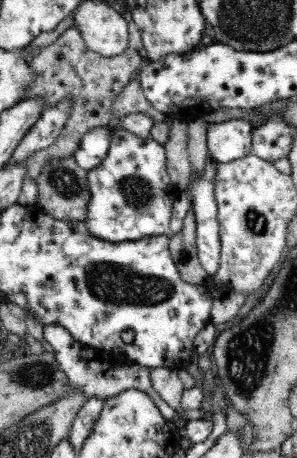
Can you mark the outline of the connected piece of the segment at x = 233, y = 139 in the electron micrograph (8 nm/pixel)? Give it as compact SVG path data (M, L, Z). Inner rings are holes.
M241 119L208 123L208 154L219 163L247 156L252 153L251 123Z

